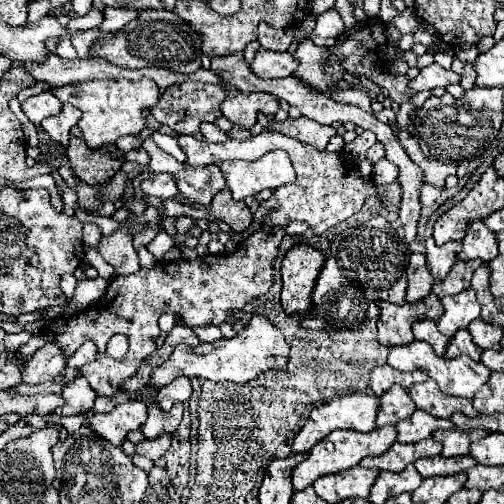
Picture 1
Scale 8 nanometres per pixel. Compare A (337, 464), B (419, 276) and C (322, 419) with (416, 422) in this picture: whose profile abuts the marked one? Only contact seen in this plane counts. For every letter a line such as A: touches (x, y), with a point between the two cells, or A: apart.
A: touches (396, 432)
B: apart
C: apart

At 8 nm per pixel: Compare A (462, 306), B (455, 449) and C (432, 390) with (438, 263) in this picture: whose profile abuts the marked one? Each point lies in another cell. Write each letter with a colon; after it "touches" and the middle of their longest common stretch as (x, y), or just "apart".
A: apart
B: apart
C: apart

